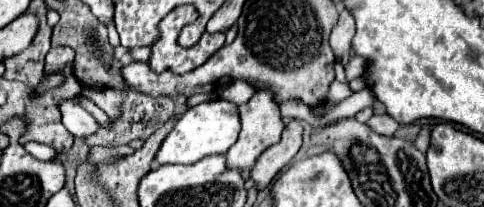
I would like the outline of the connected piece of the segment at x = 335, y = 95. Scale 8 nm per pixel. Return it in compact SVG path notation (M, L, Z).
M334 81L332 85L330 85L330 95L328 95L327 103L329 101L334 101L334 103L340 103L342 99L346 99L346 97L350 97L352 95L352 89L348 87L348 83L340 83L340 81Z

